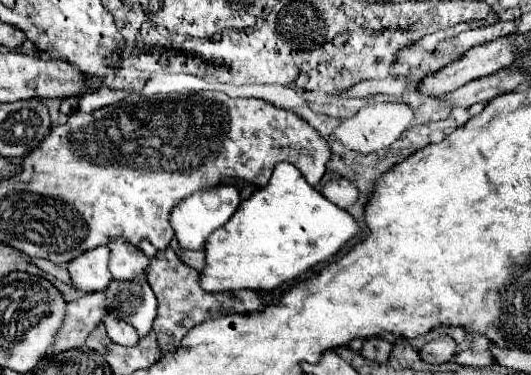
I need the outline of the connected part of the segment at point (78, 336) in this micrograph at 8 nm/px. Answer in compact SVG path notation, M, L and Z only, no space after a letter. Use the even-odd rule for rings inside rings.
M103 292L85 294L83 298L71 302L67 306L67 316L61 330L55 334L53 352L65 352L71 348L81 348L85 338L97 328L107 314L107 302Z

